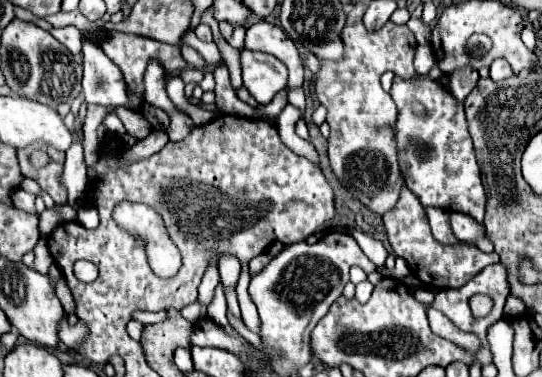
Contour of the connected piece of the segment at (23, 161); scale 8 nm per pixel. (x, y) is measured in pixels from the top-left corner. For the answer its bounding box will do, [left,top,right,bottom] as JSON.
[19,146,67,204]

